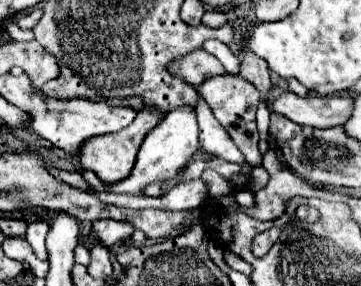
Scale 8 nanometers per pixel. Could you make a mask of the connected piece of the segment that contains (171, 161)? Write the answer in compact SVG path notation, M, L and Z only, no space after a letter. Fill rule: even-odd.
M180 106L180 110L172 110L164 116L164 120L158 122L158 126L148 132L148 136L144 138L138 158L136 158L136 166L132 170L132 174L128 178L124 178L118 184L104 184L98 180L98 176L91 170L84 170L82 176L84 180L94 188L94 190L112 190L112 192L128 192L128 194L142 194L142 190L154 182L154 180L170 180L176 176L176 172L180 168L186 166L186 162L190 160L190 156L196 152L198 148L198 120L196 120L196 110L192 106Z

